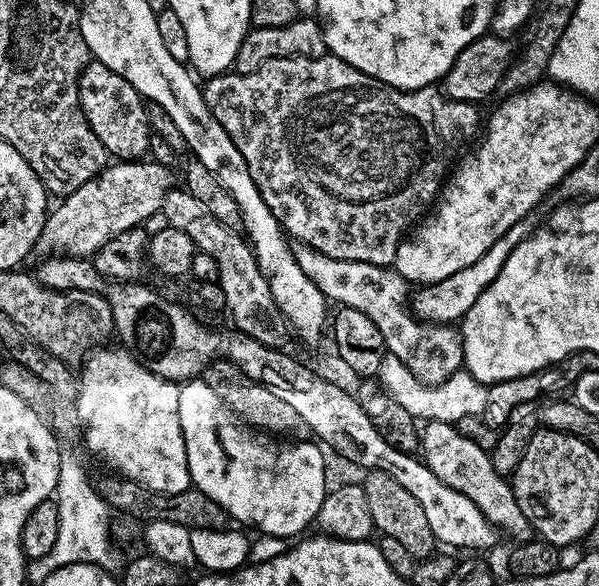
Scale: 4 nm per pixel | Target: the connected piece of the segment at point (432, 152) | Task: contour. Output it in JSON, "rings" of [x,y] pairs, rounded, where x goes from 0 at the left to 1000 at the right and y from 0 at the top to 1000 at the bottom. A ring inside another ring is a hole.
{"rings":[[[556,94],[447,101],[447,108],[441,108],[419,125],[379,121],[366,125],[362,131],[349,133],[342,143],[336,147],[336,155],[347,189],[364,205],[367,217],[374,217],[374,224],[381,224],[381,230],[387,230],[387,244],[394,244],[394,251],[401,251],[401,265],[407,265],[407,278],[414,278],[414,292],[421,292],[421,305],[427,312],[434,333],[441,333],[441,346],[447,346],[454,367],[461,367],[472,392],[492,413],[516,418],[529,432],[539,432],[554,442],[581,442],[601,449],[656,454],[664,416],[671,411],[674,399],[726,348],[761,270],[773,259],[770,254],[785,239],[788,239],[786,242],[793,239],[801,220],[796,177],[755,169],[731,148],[658,152],[639,138],[621,135],[608,121],[594,121],[594,114],[574,108]]]}

